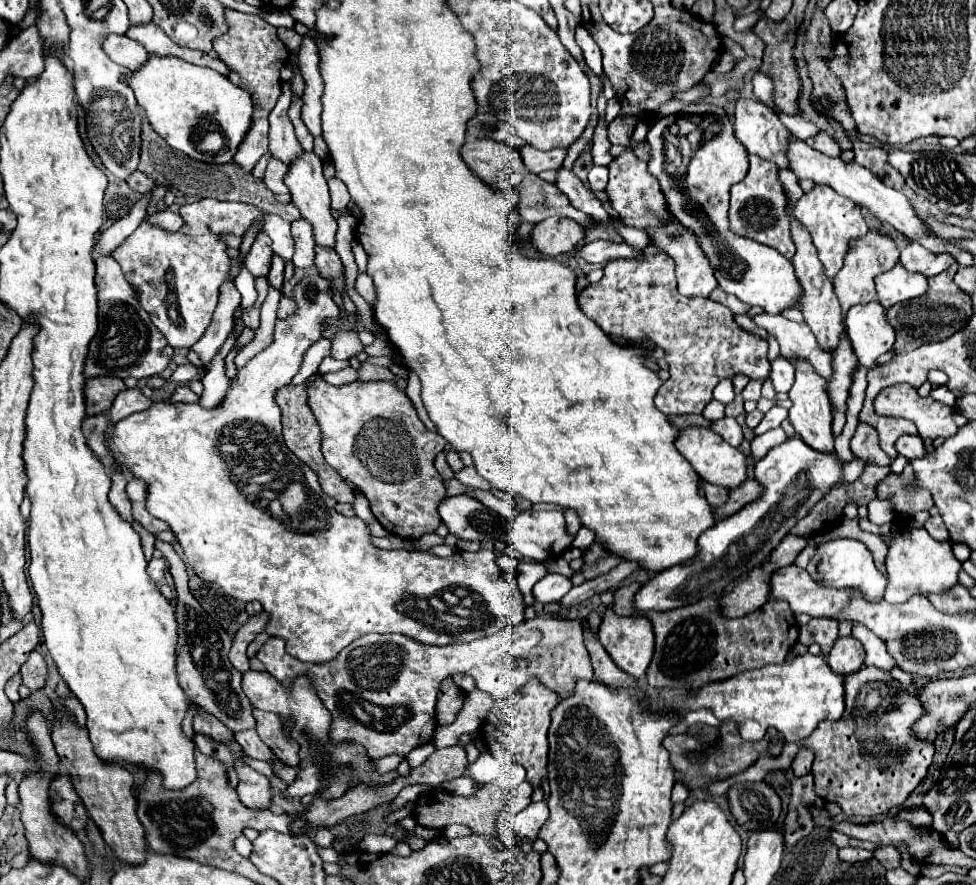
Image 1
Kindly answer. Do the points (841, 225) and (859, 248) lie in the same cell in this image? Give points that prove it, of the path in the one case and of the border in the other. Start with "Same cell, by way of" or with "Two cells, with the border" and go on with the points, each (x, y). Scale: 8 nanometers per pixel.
Two cells, with the border (832, 280), (843, 267), (844, 257), (846, 256), (847, 248), (850, 246), (850, 241), (863, 237), (863, 234), (866, 234), (869, 229)

